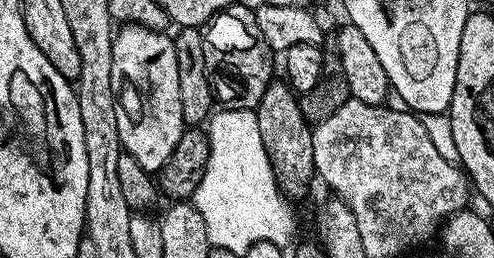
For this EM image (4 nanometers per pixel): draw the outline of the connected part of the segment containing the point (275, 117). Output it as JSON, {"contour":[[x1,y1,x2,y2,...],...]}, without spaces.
{"contour":[[275,78,265,90,265,94,261,94,261,102,253,111,257,118,257,130,261,130,261,142,265,142,265,150,275,171,275,181,292,201,298,202,310,190,311,179,314,181,317,176,313,162,313,138,311,137,313,128,307,123,305,114,301,114,299,96,292,90,286,79]]}

